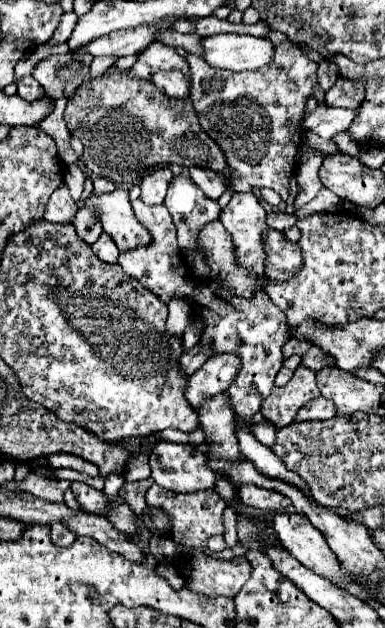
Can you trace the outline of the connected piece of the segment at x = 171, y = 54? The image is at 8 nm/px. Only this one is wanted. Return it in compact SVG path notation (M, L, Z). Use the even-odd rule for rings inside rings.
M159 42L149 44L143 50L143 54L139 54L139 60L129 70L129 74L143 78L143 80L151 80L151 76L161 70L181 70L185 74L187 82L191 82L191 72L189 72L187 60L183 56L179 56L175 52L175 48L159 44Z

